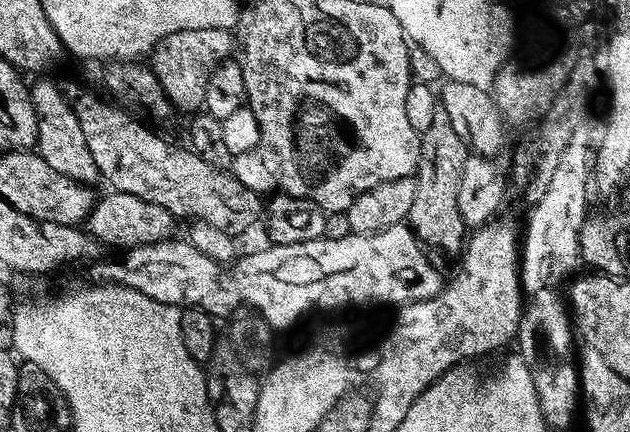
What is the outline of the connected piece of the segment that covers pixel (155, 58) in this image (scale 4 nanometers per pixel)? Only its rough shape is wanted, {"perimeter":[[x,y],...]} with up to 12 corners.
{"perimeter":[[232,30],[163,38],[150,65],[177,111],[203,107]]}

